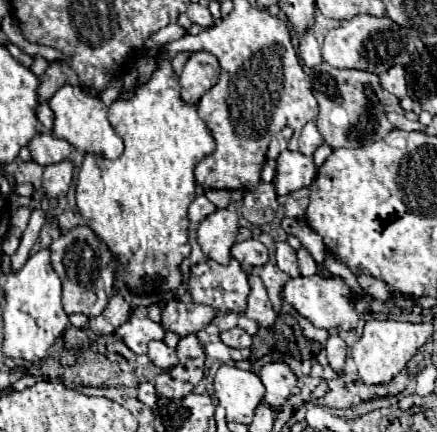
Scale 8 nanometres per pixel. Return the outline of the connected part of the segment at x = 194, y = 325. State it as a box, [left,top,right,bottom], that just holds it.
[161,301,215,337]

